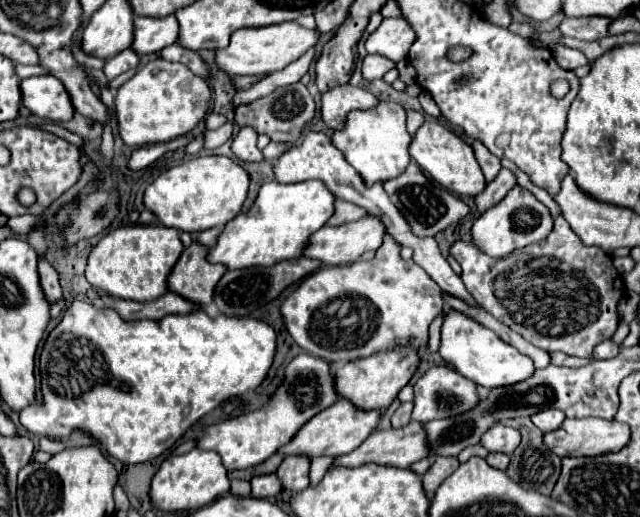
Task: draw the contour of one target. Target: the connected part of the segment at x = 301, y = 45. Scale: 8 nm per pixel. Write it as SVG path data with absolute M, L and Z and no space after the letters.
M287 21L281 25L269 25L263 29L239 29L231 35L231 43L225 49L217 49L217 69L231 75L267 75L285 69L289 63L297 61L307 49L319 41L317 29L305 29L297 21Z

